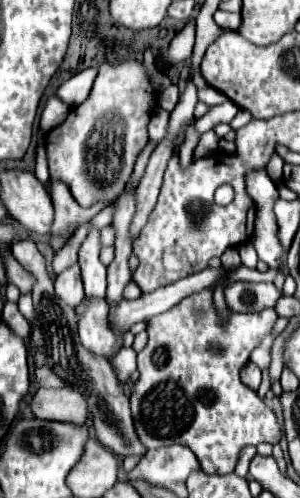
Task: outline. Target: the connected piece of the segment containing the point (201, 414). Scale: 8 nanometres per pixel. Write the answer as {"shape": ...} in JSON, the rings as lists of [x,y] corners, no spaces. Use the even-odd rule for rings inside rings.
{"shape":[[[202,290],[202,294],[190,294],[190,298],[182,298],[178,306],[172,306],[170,310],[150,318],[146,328],[148,344],[138,354],[140,380],[134,384],[130,394],[134,426],[142,444],[148,450],[170,444],[188,446],[196,454],[202,470],[208,474],[230,474],[244,446],[258,446],[260,442],[278,444],[282,438],[282,428],[276,414],[262,402],[256,392],[252,392],[252,388],[240,382],[240,368],[248,362],[250,350],[254,350],[254,346],[262,342],[276,320],[278,314],[274,312],[274,308],[266,308],[256,314],[230,312],[228,324],[220,326],[212,306],[210,290]],[[212,346],[218,346],[222,350],[222,356],[212,356]],[[180,390],[184,392],[186,400],[180,400]]]}

